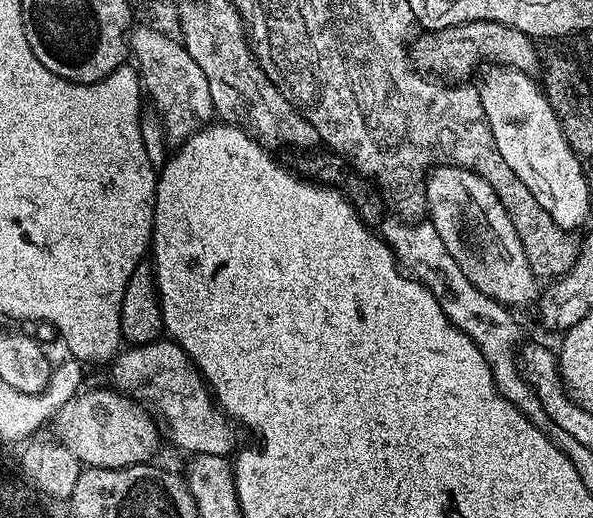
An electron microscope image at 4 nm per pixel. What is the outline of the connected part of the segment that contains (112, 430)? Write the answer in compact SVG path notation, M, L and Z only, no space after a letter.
M84 389L66 401L66 405L62 405L54 420L54 428L60 434L59 442L69 447L84 467L132 467L135 463L149 462L153 458L151 455L160 447L160 439L162 443L162 431L157 420L136 400L129 399L115 389L107 390Z

